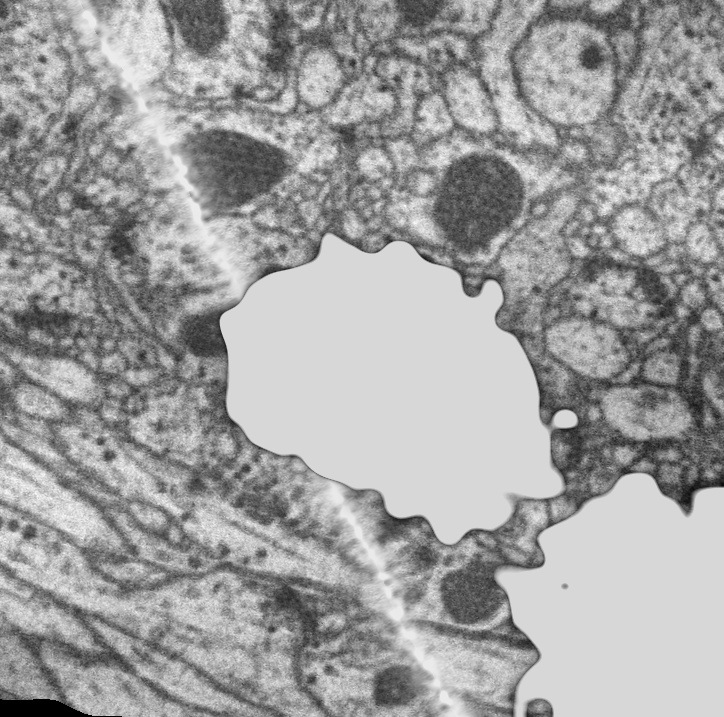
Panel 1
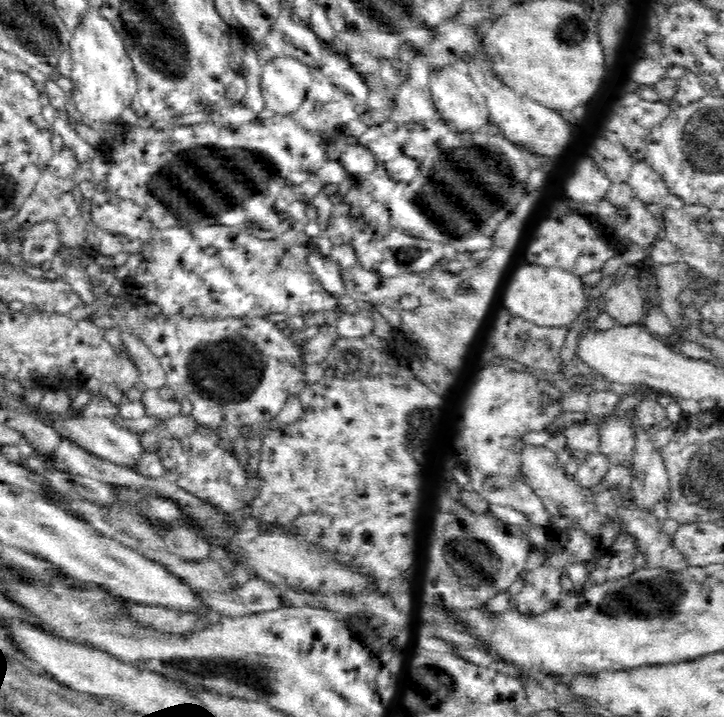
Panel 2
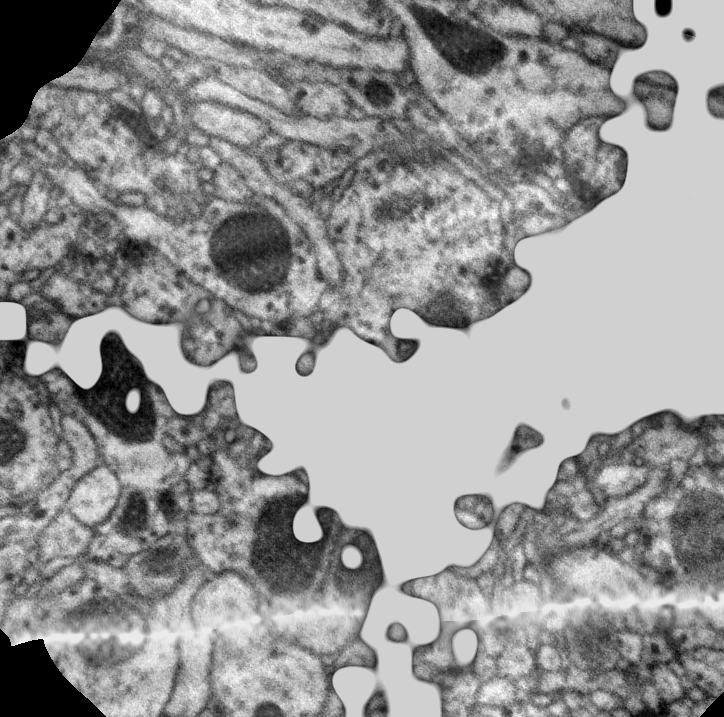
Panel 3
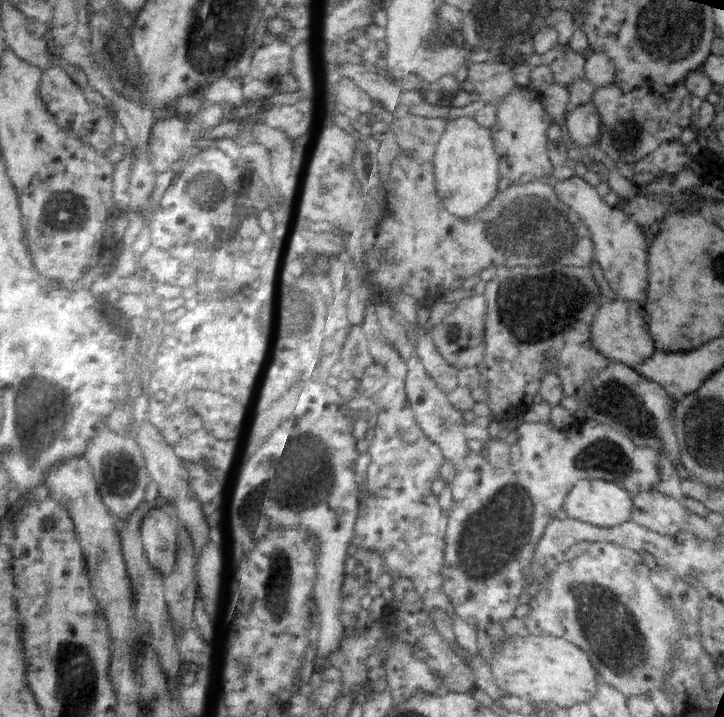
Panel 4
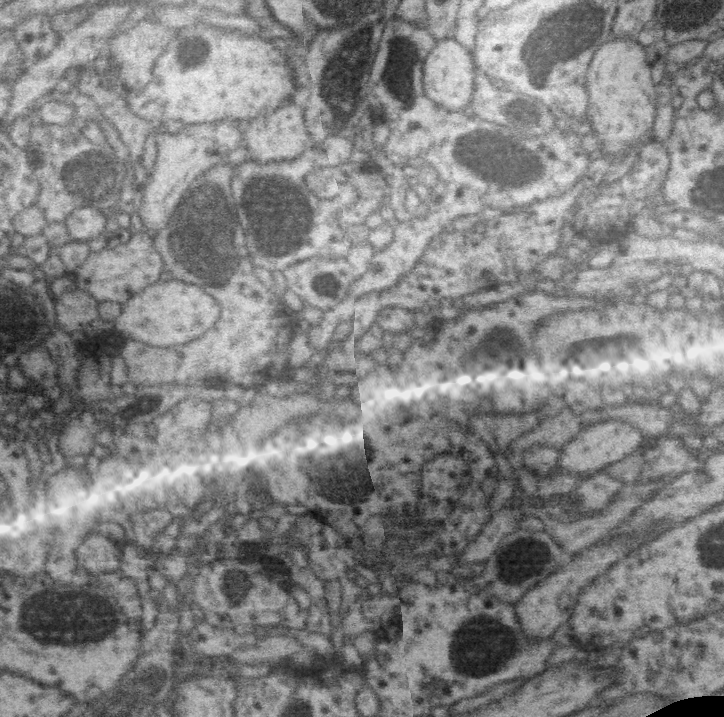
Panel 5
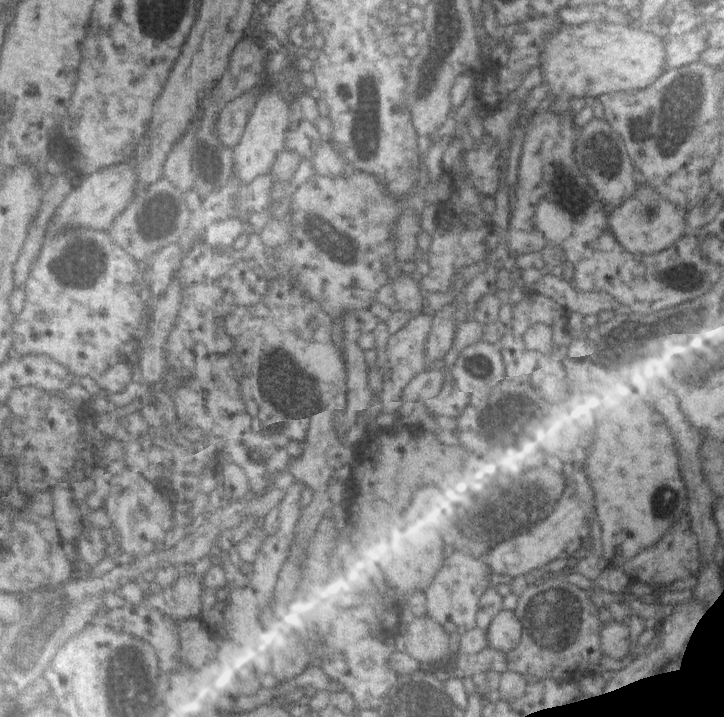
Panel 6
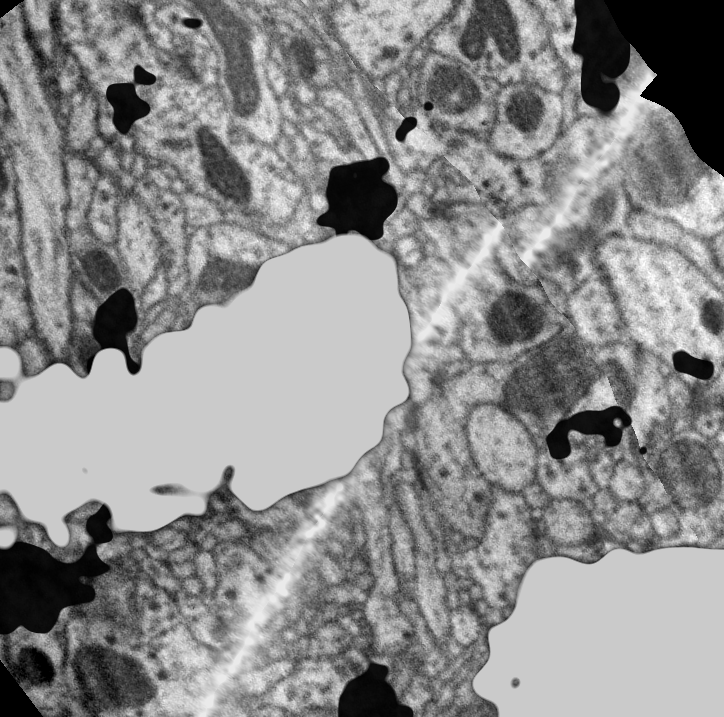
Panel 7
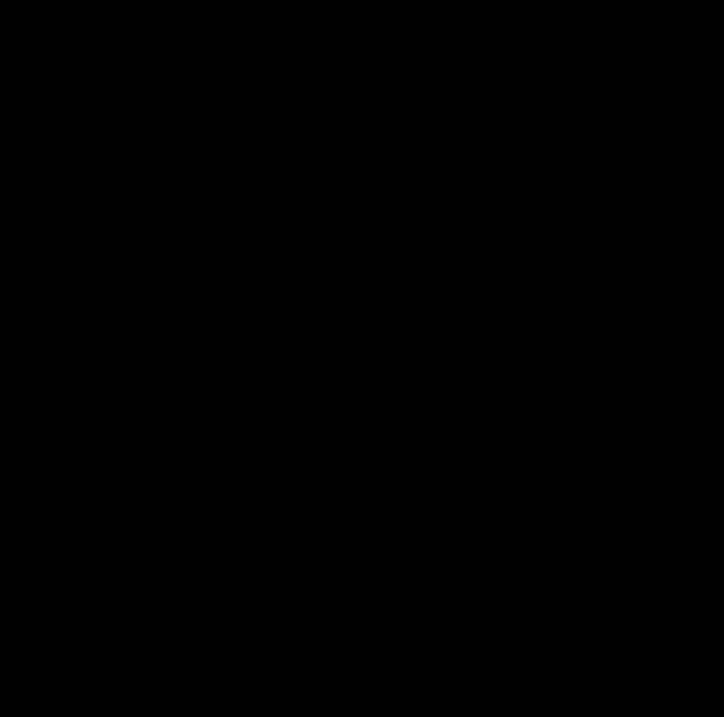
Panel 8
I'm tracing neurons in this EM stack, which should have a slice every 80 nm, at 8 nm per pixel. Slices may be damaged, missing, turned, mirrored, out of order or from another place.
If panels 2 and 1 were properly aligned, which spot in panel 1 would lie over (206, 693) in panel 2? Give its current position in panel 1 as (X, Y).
(135, 647)

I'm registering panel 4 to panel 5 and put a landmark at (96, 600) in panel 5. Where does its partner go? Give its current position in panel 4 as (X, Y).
(229, 51)

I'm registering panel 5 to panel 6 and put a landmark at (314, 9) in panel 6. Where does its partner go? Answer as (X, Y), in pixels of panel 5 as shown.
(712, 388)

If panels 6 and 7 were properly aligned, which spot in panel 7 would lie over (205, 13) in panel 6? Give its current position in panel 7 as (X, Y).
(19, 151)

